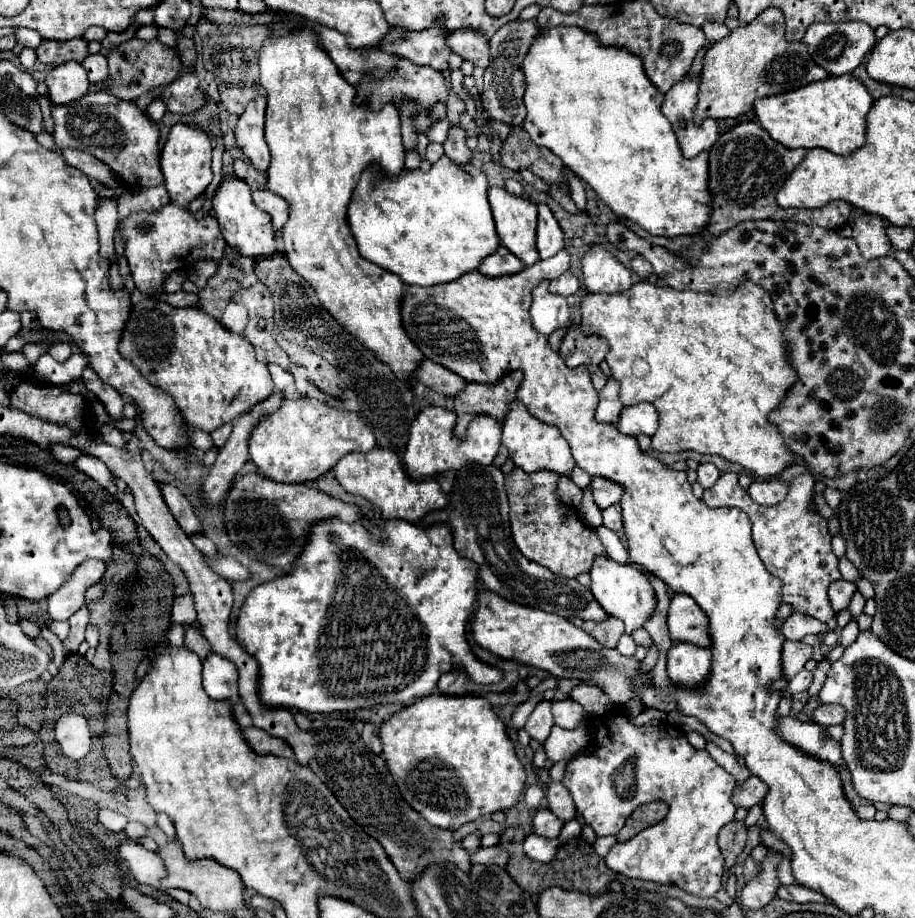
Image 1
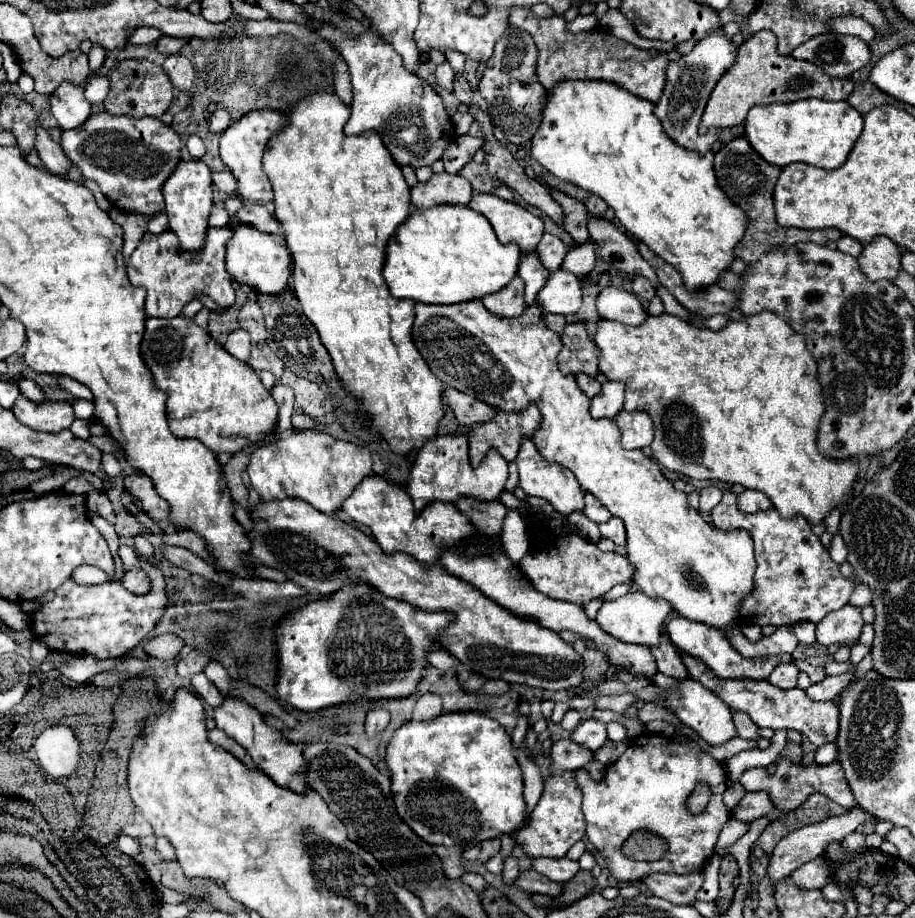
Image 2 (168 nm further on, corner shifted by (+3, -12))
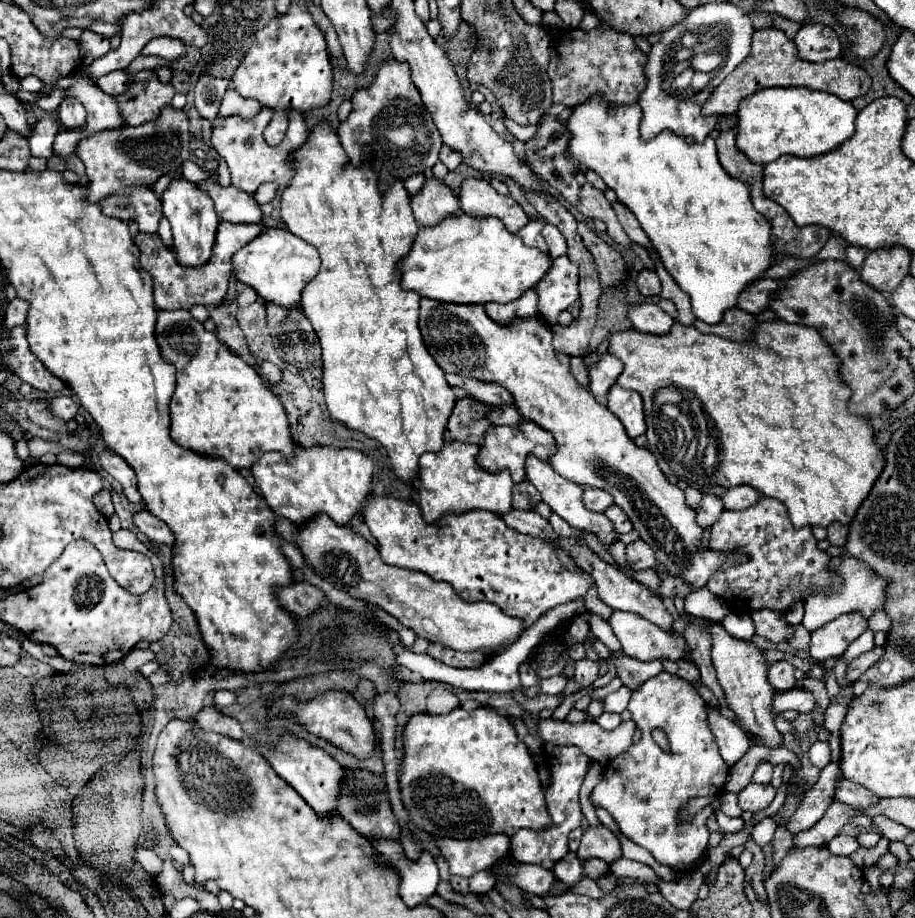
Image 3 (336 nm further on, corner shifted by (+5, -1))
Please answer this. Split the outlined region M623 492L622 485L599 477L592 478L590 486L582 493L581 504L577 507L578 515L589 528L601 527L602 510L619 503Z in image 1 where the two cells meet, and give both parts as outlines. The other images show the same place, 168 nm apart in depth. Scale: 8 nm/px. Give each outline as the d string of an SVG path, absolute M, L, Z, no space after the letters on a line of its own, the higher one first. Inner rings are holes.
M599 477L592 478L590 487L592 487L595 506L601 510L605 510L607 507L619 503L624 492L622 485Z
M587 486L582 493L581 504L577 507L577 512L589 528L594 529L603 525L602 510L595 506L592 487Z

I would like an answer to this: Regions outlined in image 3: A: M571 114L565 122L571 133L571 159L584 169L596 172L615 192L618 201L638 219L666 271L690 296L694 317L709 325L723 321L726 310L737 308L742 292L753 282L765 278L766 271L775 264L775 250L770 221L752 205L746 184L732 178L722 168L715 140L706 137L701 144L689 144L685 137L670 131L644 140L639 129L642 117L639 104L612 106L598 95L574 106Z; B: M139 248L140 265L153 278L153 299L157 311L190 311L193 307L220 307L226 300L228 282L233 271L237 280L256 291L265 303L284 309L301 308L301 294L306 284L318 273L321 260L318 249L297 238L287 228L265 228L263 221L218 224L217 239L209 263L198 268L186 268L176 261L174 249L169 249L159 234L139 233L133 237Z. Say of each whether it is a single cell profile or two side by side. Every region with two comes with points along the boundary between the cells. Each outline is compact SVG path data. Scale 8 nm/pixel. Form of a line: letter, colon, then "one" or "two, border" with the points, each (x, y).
A: one
B: two, border (265, 228), (231, 257), (232, 270)

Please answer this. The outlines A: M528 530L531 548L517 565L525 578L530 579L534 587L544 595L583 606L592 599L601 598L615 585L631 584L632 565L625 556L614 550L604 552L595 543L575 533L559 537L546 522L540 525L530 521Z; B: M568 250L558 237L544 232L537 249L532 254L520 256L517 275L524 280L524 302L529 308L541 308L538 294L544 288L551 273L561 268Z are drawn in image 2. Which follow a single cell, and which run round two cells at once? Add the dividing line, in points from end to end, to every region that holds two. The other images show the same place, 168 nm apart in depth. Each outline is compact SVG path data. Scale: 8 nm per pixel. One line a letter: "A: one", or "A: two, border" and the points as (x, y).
A: one
B: two, border (535, 252), (536, 257), (551, 272)

